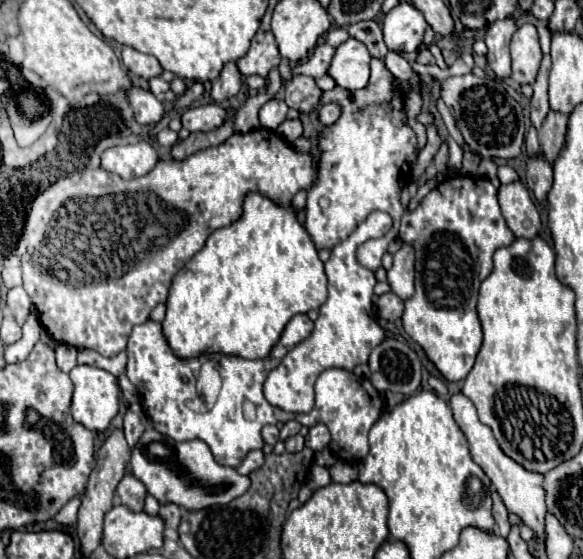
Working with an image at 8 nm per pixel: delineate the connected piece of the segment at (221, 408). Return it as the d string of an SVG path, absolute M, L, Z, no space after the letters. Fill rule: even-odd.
M296 314L296 316L286 324L286 328L284 328L280 340L276 342L276 346L272 348L272 352L270 352L266 358L260 358L260 360L246 360L246 358L230 356L230 354L220 356L220 360L232 360L232 376L226 376L226 374L224 374L224 380L222 380L224 384L222 384L220 396L218 396L218 400L216 400L214 406L206 406L204 394L200 394L200 398L198 398L196 384L194 384L204 356L200 354L198 358L188 358L188 360L176 358L166 340L164 340L162 324L160 324L160 322L146 320L144 324L138 324L136 328L132 328L132 334L130 334L128 346L126 346L126 354L128 354L126 376L128 376L128 380L136 386L138 394L140 394L140 400L142 400L142 406L144 406L146 414L150 416L150 420L152 420L152 424L156 426L158 432L170 436L170 438L176 440L176 442L186 442L186 440L198 438L198 440L202 440L202 442L206 442L206 444L210 446L210 450L212 450L212 454L214 454L214 458L216 458L218 464L222 464L222 466L234 466L234 468L236 468L236 466L242 462L242 458L244 458L250 450L262 448L262 444L264 444L264 440L262 440L262 436L260 436L262 426L266 426L266 424L278 424L280 420L294 420L294 418L298 418L298 414L292 414L292 412L284 412L284 410L272 408L272 406L266 402L266 398L264 398L262 386L264 386L264 380L266 380L268 372L270 372L272 368L276 368L276 366L282 362L282 358L286 356L286 352L290 352L296 344L300 344L304 338L308 338L310 332L312 332L312 328L314 328L314 322L312 322L306 314ZM188 398L198 398L198 400L202 400L204 412L202 412L202 414L196 414L196 412L192 412L190 408L186 408L184 402L186 402ZM246 398L256 406L256 418L254 418L252 422L244 420L244 414L242 414L242 404L244 404Z

